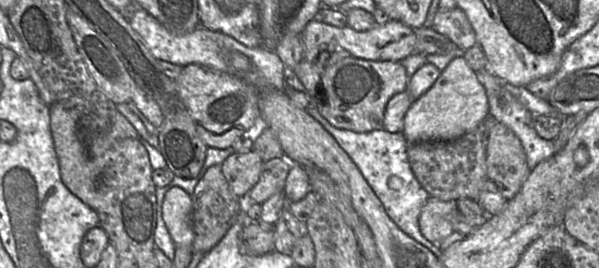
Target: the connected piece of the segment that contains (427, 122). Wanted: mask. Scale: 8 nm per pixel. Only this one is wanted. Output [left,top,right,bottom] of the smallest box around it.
[402,54,489,143]

